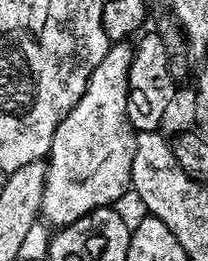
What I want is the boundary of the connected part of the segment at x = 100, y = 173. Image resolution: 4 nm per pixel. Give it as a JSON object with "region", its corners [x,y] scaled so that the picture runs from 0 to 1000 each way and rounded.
{"region":[[[538,165],[514,188],[505,222],[486,222],[486,238],[466,238],[466,268],[447,268],[447,284],[404,337],[404,356],[389,360],[389,375],[370,379],[370,406],[351,406],[327,444],[293,464],[255,513],[245,579],[216,613],[226,632],[226,693],[216,697],[216,743],[207,747],[197,828],[231,862],[260,866],[269,877],[308,874],[317,858],[370,851],[389,831],[423,828],[447,805],[548,785],[558,778],[548,766],[582,762],[630,720],[630,655],[639,651],[639,590],[649,586],[649,529],[659,510],[611,448],[611,364],[620,360],[620,253],[639,238],[644,203],[649,188],[625,165]]]}

